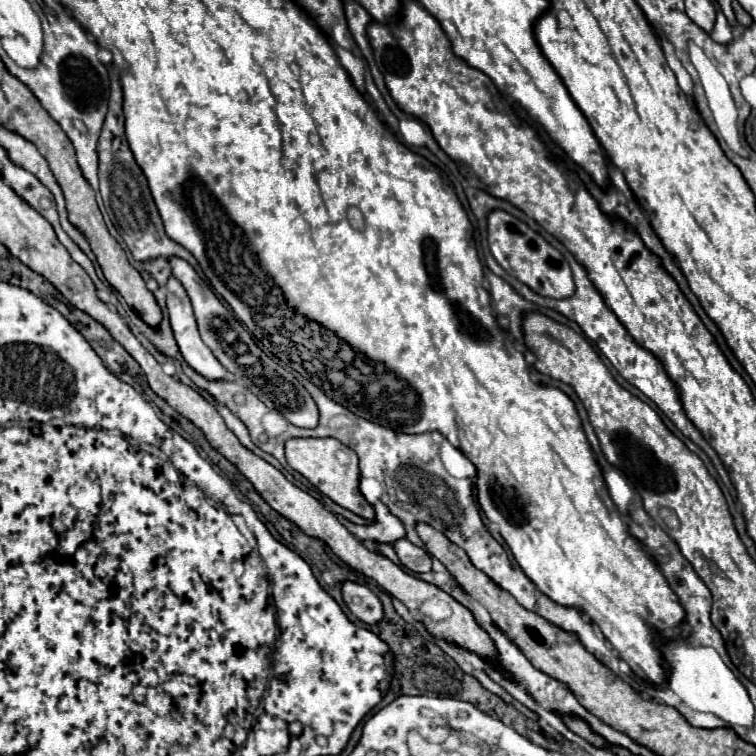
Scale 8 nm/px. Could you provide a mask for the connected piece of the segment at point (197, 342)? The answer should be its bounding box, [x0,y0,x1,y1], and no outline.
[167,276,233,380]

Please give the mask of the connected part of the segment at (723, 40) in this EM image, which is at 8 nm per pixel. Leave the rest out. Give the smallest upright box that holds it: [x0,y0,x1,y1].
[711,12,733,44]

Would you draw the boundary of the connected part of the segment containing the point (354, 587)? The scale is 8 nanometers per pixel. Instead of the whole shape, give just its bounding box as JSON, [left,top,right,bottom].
[341,580,383,624]

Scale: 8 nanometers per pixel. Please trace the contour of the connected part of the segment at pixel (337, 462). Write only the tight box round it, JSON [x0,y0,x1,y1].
[285,438,375,520]

